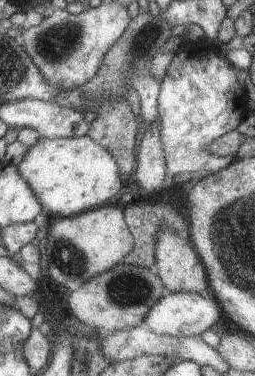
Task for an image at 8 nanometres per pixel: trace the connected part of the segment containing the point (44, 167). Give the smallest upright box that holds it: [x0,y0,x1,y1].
[17,136,122,217]

